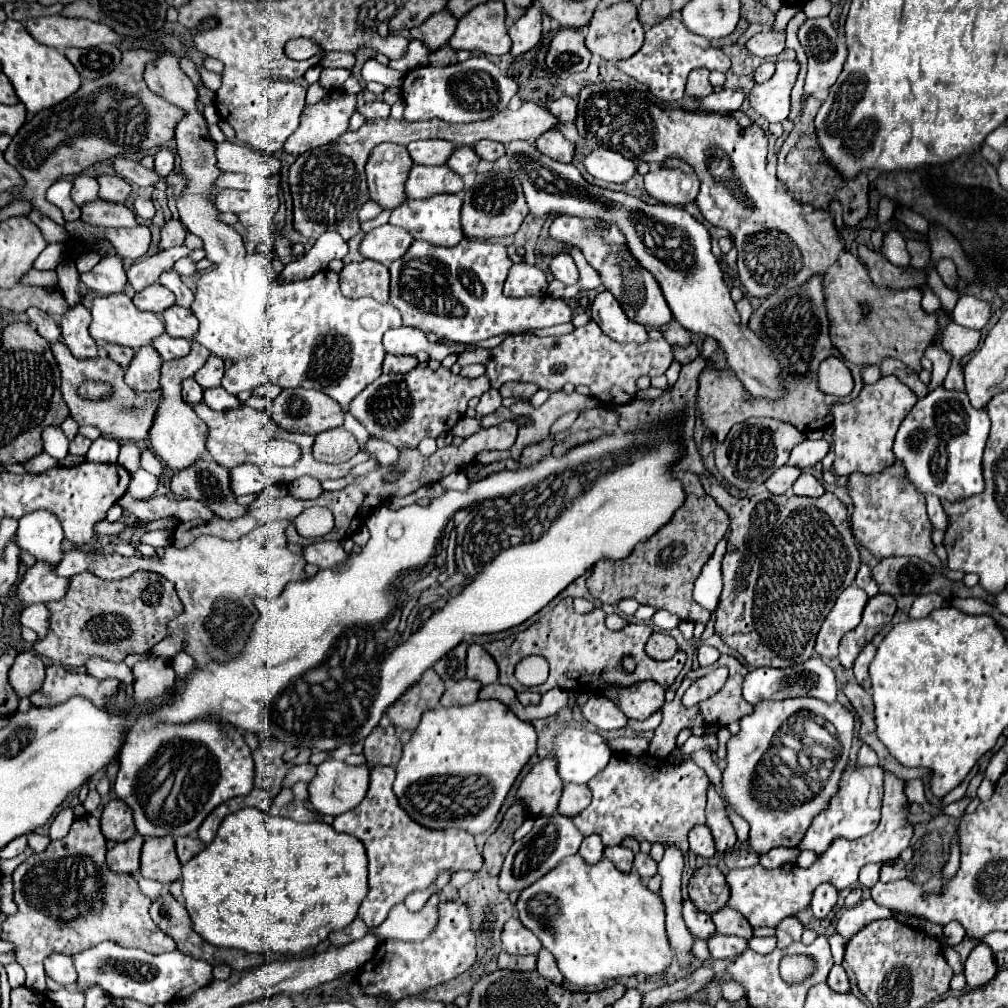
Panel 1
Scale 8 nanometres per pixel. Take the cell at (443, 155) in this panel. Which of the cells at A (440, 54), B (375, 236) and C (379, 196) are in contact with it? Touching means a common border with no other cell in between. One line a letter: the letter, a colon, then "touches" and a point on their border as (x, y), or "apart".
A: apart
B: apart
C: touches (410, 155)

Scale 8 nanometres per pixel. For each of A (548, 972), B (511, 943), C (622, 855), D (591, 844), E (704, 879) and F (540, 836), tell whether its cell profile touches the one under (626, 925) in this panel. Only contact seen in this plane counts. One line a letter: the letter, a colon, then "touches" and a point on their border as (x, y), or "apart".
A: touches (555, 960)
B: touches (529, 929)
C: touches (616, 866)
D: touches (589, 863)
E: apart
F: touches (548, 871)

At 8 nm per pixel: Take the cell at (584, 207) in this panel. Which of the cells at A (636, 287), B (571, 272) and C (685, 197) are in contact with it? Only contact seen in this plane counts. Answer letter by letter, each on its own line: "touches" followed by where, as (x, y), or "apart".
A: touches (642, 267)
B: apart
C: touches (670, 204)

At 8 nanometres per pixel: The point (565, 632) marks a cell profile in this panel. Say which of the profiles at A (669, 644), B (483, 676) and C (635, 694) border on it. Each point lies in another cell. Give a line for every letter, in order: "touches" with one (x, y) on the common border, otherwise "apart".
A: touches (653, 657)
B: touches (494, 660)
C: touches (633, 683)

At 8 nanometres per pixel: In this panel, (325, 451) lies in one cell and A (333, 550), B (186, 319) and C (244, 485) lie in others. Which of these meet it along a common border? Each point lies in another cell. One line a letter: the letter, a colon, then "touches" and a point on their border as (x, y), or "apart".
A: apart
B: apart
C: apart

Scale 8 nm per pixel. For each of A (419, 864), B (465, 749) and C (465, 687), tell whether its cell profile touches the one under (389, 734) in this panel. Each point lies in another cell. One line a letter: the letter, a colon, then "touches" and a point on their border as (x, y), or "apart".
A: touches (383, 764)
B: touches (401, 754)
C: apart

